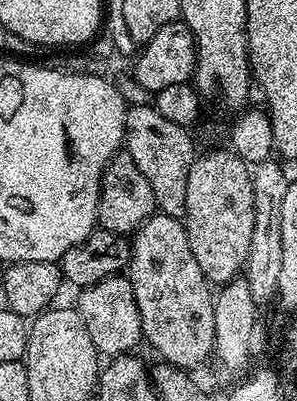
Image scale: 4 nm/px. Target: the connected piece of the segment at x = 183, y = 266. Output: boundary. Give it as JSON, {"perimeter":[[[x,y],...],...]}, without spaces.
{"perimeter":[[[162,213],[153,214],[135,230],[129,242],[131,245],[129,280],[140,313],[141,329],[146,345],[148,343],[159,354],[156,356],[162,362],[171,363],[175,367],[195,369],[191,367],[201,366],[206,359],[208,362],[215,349],[213,329],[215,295],[212,284],[208,283],[205,273],[201,273],[201,265],[197,265],[197,257],[193,257],[193,249],[189,249],[189,237],[184,220]]]}

